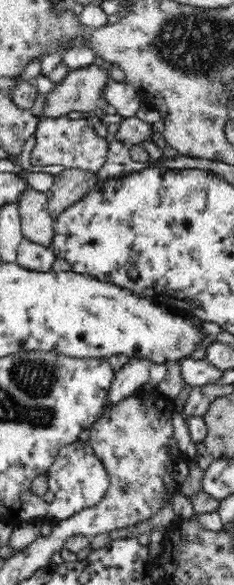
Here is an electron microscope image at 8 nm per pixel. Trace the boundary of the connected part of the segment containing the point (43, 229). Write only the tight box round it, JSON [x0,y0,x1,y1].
[16,170,54,249]

